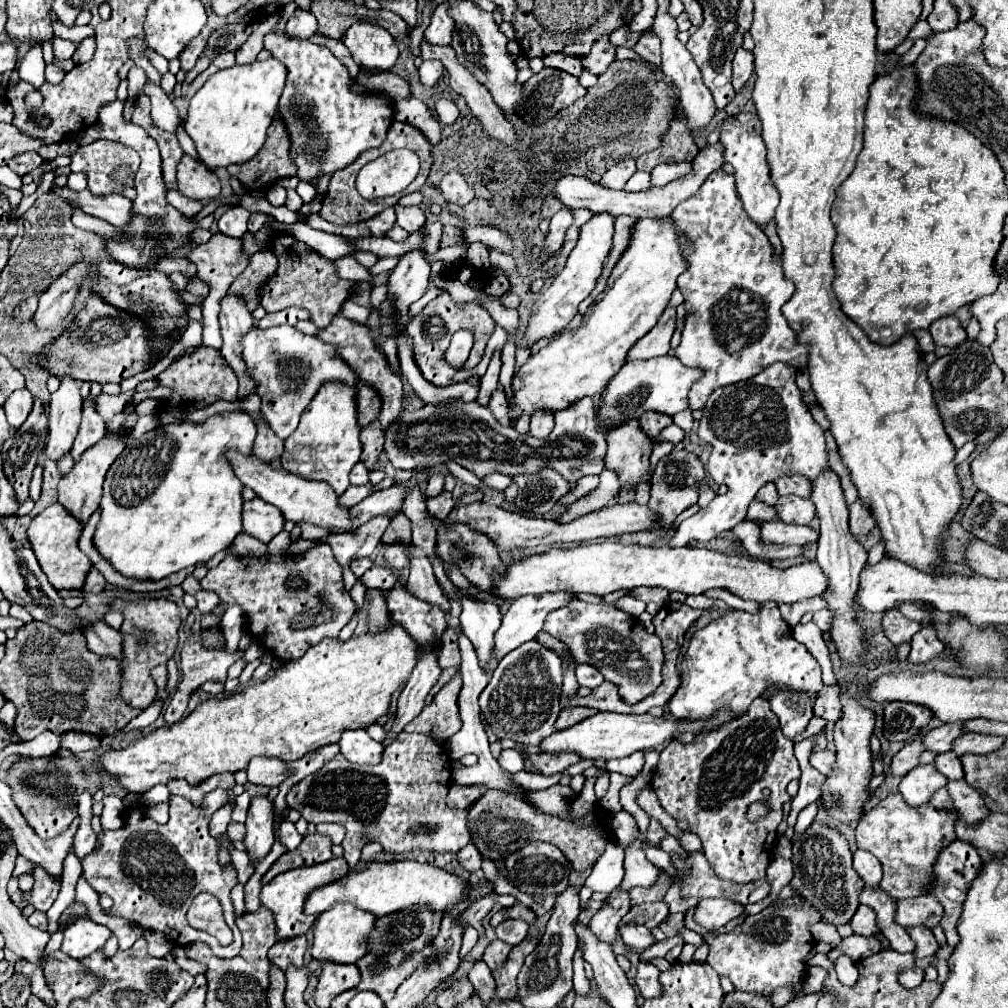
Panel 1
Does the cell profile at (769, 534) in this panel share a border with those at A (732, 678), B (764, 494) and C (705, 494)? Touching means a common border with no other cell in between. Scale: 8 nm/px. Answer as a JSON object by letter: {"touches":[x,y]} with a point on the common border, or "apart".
{"A":"apart","B":"apart","C":"apart"}

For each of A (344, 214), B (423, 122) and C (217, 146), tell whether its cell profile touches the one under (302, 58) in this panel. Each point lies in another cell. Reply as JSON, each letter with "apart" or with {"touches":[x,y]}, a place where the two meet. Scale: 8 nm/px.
{"A":{"touches":[354,160]},"B":{"touches":[394,109]},"C":{"touches":[285,81]}}

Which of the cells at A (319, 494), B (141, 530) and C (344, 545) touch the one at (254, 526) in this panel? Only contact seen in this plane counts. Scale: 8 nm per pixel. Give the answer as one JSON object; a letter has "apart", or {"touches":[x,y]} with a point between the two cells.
{"A":{"touches":[273,506]},"B":{"touches":[241,516]},"C":"apart"}

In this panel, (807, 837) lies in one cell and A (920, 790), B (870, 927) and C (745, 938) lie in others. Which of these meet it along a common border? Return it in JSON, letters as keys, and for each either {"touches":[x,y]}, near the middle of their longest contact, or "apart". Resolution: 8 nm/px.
{"A":"apart","B":{"touches":[854,912]},"C":{"touches":[812,903]}}

